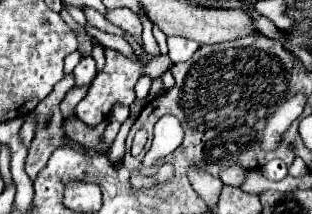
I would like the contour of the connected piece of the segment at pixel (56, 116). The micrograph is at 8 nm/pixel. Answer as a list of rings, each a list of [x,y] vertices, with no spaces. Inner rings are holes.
[[[70,74],[70,76],[64,76],[56,86],[54,86],[54,90],[24,118],[24,120],[36,120],[36,130],[34,130],[34,140],[32,140],[32,144],[30,144],[30,148],[28,148],[28,156],[26,156],[26,174],[30,176],[30,180],[34,180],[38,174],[40,174],[40,170],[48,164],[48,158],[50,158],[50,154],[56,150],[56,148],[62,148],[62,146],[68,146],[68,148],[72,148],[72,150],[76,150],[76,152],[82,152],[82,154],[86,154],[86,156],[106,156],[108,152],[98,152],[98,150],[88,150],[88,148],[84,148],[84,146],[80,146],[78,142],[74,142],[74,140],[70,140],[66,134],[64,134],[64,130],[62,130],[62,124],[64,124],[64,118],[62,118],[62,112],[60,112],[60,102],[62,102],[62,98],[66,96],[66,92],[70,90],[74,86],[74,76]]]

